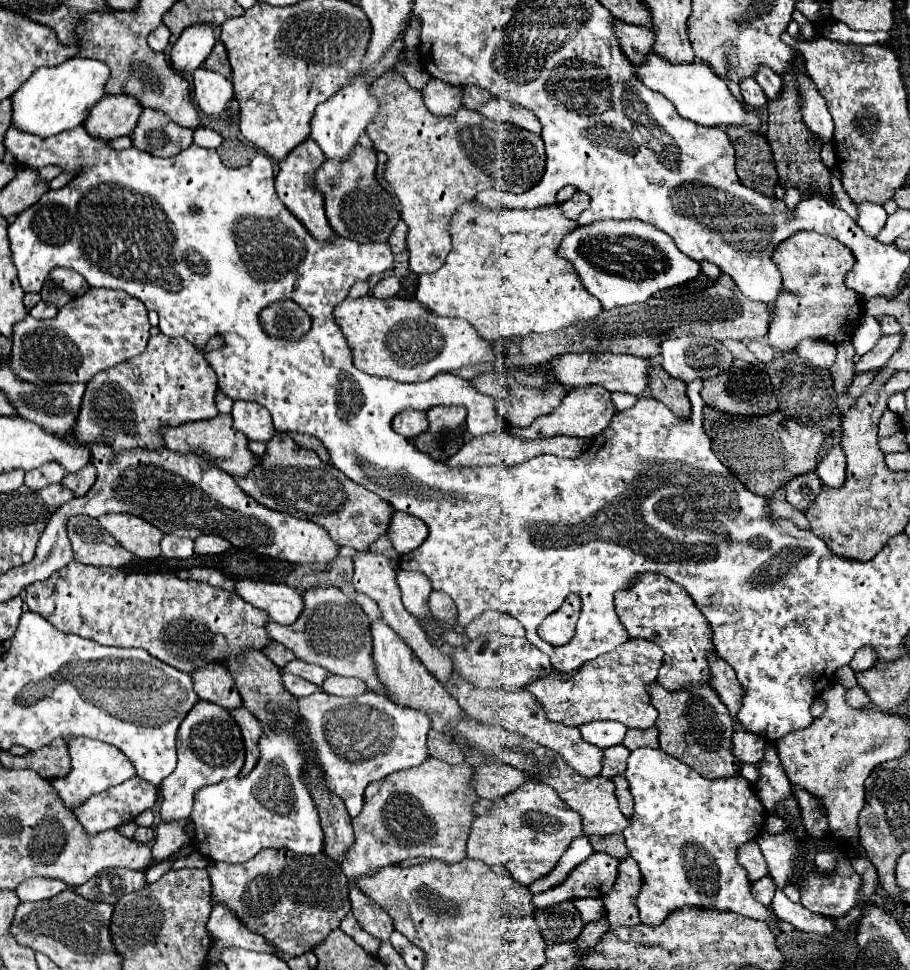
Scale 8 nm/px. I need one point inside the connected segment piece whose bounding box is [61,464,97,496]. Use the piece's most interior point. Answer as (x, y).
(79, 483)

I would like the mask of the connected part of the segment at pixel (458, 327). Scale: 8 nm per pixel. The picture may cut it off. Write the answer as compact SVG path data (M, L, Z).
M375 296L345 298L335 308L335 318L353 348L355 366L371 376L419 382L429 380L439 372L453 372L469 364L499 360L495 344L483 340L467 320L441 318L417 300L397 296L387 300Z

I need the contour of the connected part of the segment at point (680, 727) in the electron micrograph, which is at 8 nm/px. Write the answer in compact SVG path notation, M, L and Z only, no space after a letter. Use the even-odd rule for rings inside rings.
M655 682L647 690L659 712L655 728L659 730L659 744L665 754L675 756L705 778L723 778L739 772L741 762L731 754L735 722L713 688L687 688L671 694Z

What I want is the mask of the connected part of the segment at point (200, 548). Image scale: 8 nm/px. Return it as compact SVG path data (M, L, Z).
M205 534L195 538L195 552L197 554L223 554L231 548L231 544L215 534Z

